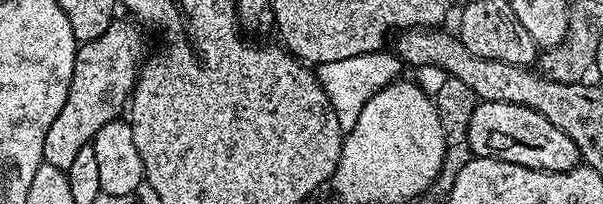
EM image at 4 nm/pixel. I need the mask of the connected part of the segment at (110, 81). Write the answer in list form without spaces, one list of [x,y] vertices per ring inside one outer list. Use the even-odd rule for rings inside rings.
[[[126,20],[111,21],[104,35],[100,35],[100,39],[79,44],[78,53],[74,56],[68,99],[64,107],[60,107],[60,115],[56,115],[52,127],[48,127],[48,135],[44,135],[42,159],[45,164],[57,169],[73,170],[74,160],[81,155],[82,148],[85,145],[87,148],[100,131],[100,127],[115,120],[121,114],[118,112],[121,109],[123,112],[124,106],[131,100],[134,83],[140,72],[140,62],[143,60],[143,30],[133,20]]]

